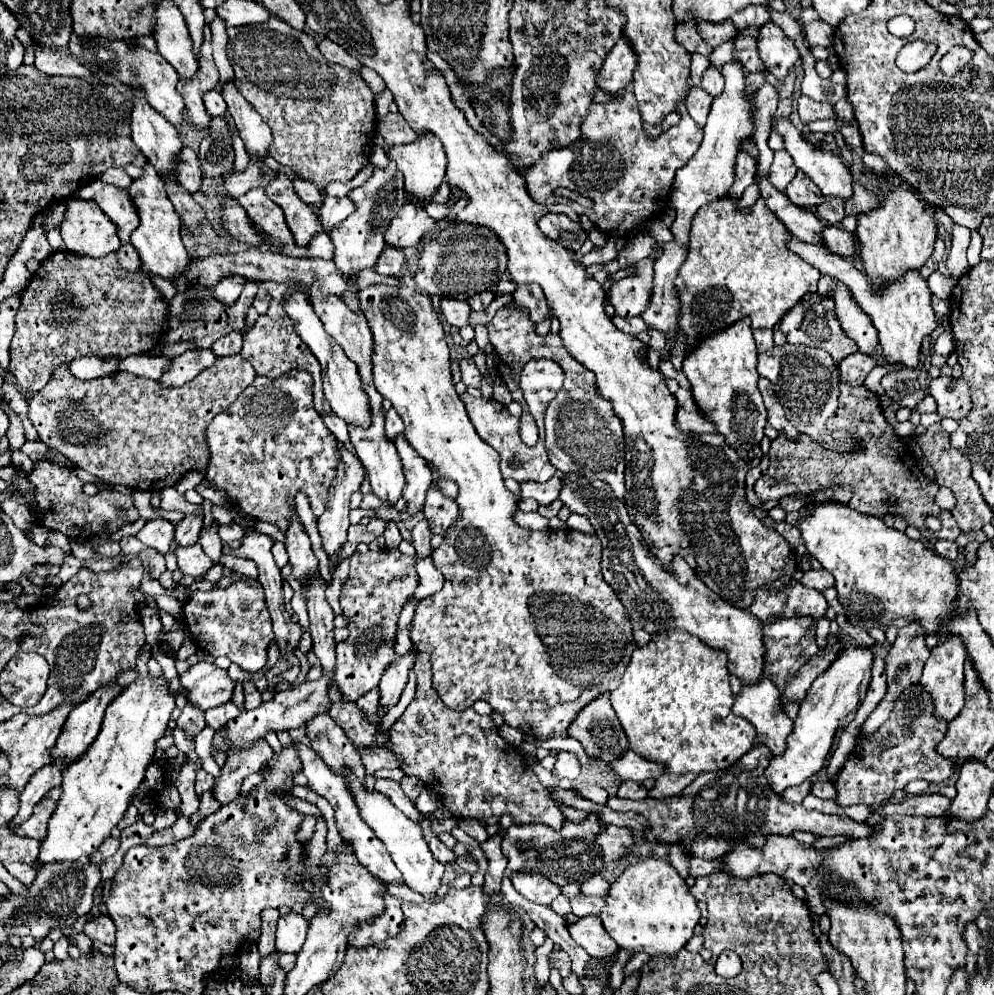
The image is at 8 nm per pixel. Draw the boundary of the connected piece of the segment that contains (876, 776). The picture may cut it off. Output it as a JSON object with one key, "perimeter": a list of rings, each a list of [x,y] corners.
{"perimeter":[[[915,683],[913,689],[903,691],[899,695],[887,723],[863,743],[863,755],[853,759],[855,749],[849,753],[847,761],[833,777],[833,787],[837,789],[835,803],[841,807],[851,807],[857,803],[865,803],[871,807],[879,807],[893,799],[897,789],[903,789],[913,779],[925,779],[929,783],[941,783],[959,771],[951,759],[943,759],[935,751],[935,747],[943,741],[947,733],[947,723],[939,723],[935,719],[935,707],[931,707],[931,695],[923,691],[921,683]]]}

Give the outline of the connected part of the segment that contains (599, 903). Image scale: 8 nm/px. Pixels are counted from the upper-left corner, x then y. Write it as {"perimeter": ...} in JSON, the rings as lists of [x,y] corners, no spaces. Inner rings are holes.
{"perimeter":[[[577,895],[571,899],[571,913],[575,913],[577,917],[585,917],[585,915],[599,915],[599,911],[603,911],[603,903],[605,903],[607,895]]]}

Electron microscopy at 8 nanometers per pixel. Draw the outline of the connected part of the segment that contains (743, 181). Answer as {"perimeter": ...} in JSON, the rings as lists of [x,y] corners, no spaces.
{"perimeter":[[[741,151],[735,163],[735,183],[727,191],[727,195],[739,199],[743,191],[755,183],[755,177],[757,177],[757,161],[751,155],[747,155],[747,151]]]}

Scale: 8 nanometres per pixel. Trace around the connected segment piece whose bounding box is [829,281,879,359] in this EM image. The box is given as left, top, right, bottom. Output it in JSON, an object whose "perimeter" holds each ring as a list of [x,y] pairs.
{"perimeter":[[[833,281],[833,289],[829,291],[829,295],[835,299],[837,317],[841,321],[843,331],[859,345],[861,353],[875,359],[879,349],[879,339],[869,315],[863,313],[861,307],[851,299],[849,289],[841,281]]]}

